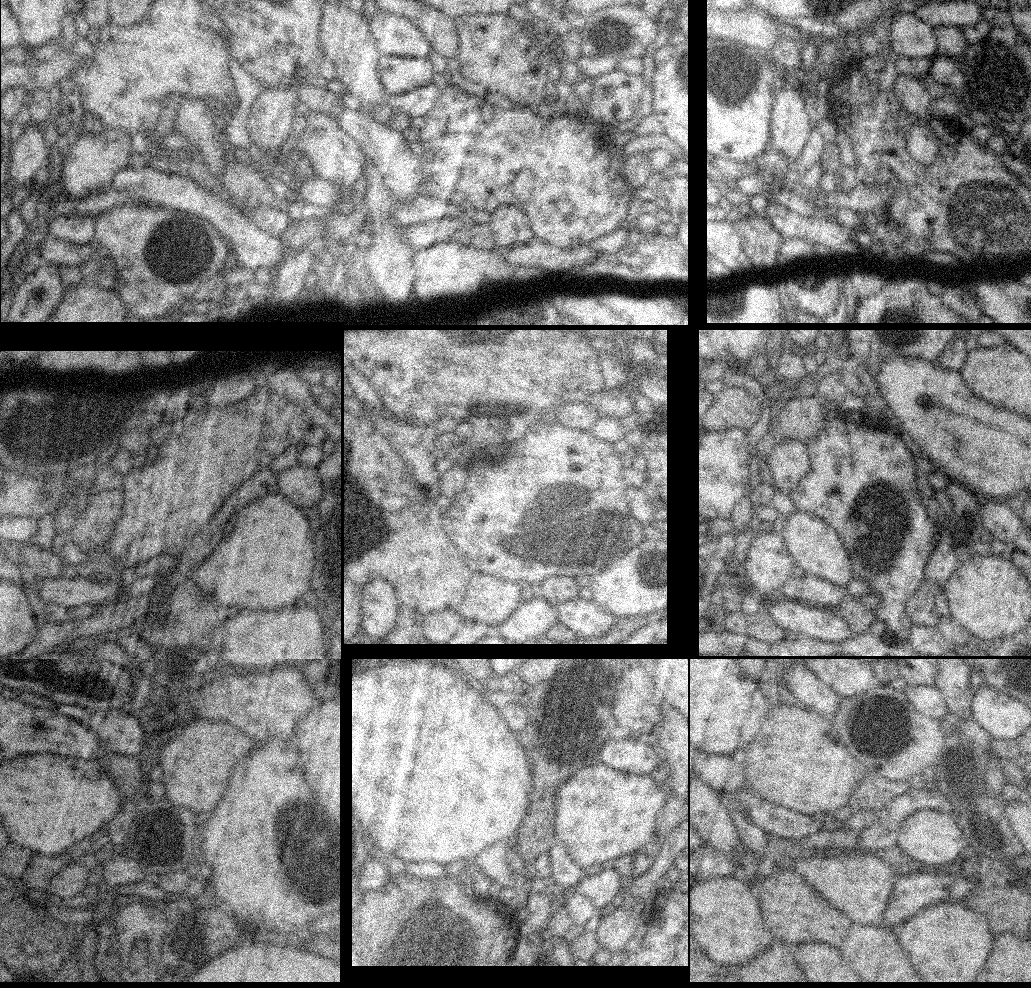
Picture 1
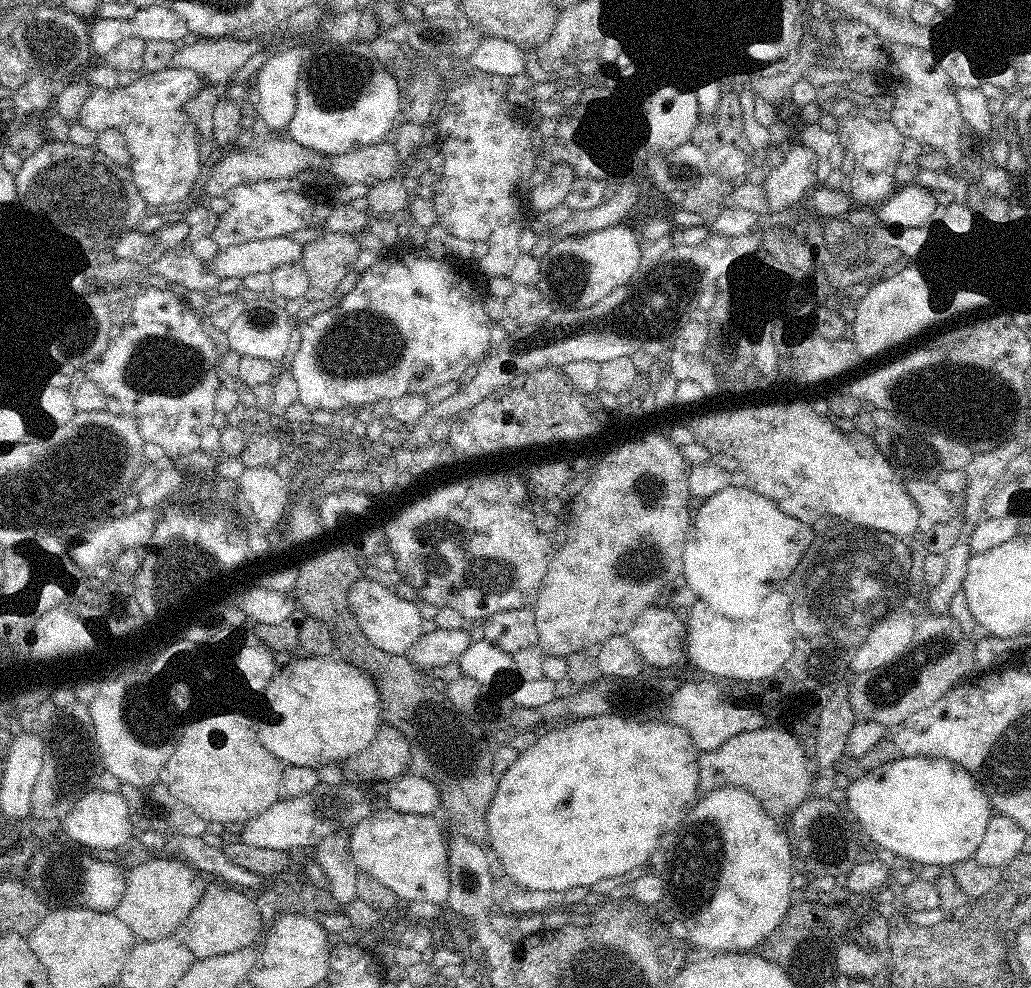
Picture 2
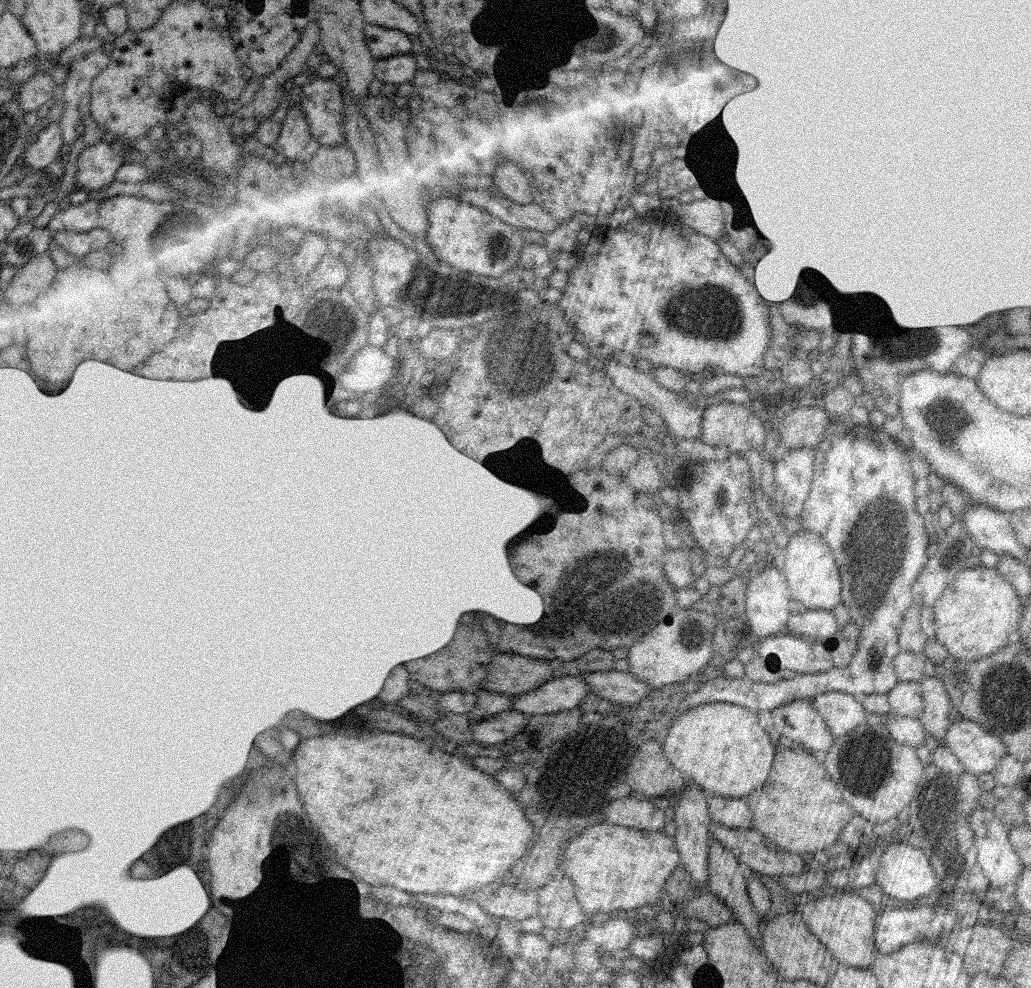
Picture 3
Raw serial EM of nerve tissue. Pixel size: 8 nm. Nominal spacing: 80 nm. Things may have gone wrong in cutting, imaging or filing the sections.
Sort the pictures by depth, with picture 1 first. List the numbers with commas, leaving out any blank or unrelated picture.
1, 3, 2

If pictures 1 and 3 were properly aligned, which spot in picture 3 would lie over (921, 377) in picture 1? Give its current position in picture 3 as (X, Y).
(933, 385)

